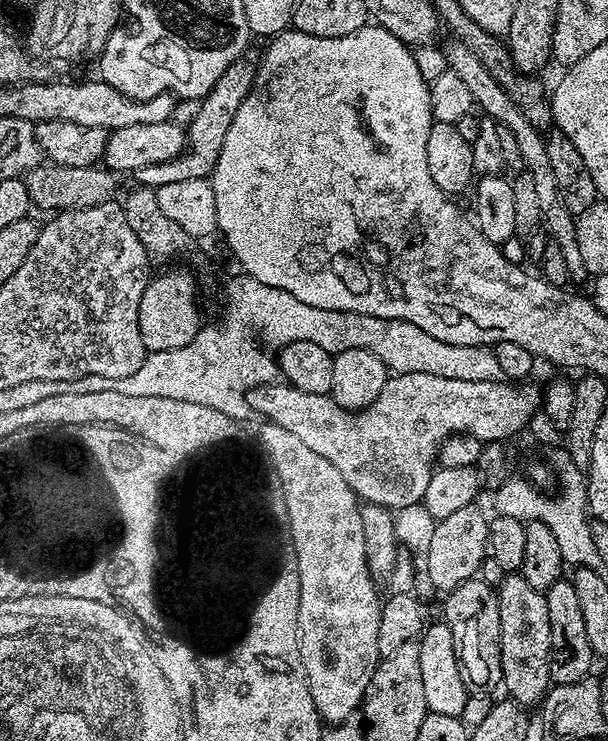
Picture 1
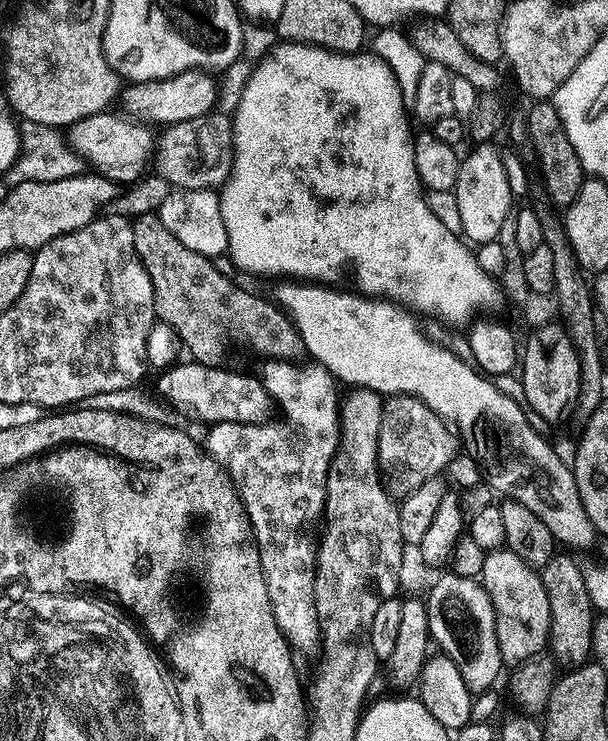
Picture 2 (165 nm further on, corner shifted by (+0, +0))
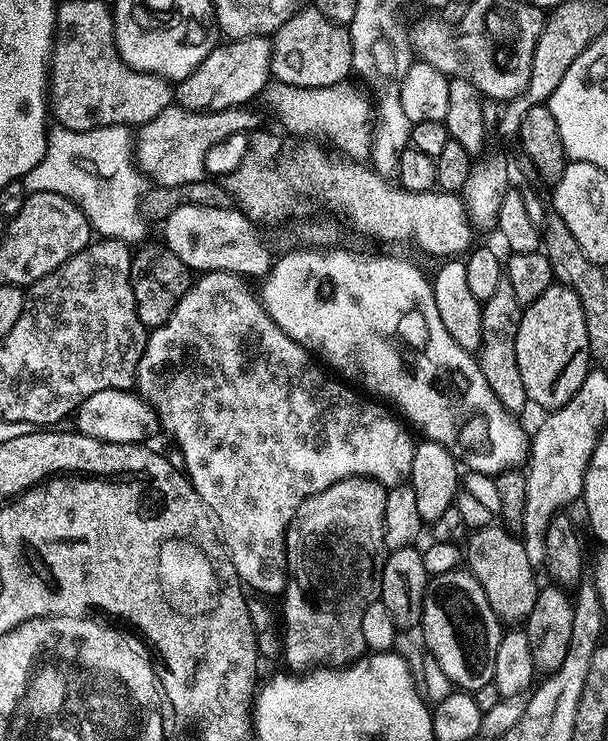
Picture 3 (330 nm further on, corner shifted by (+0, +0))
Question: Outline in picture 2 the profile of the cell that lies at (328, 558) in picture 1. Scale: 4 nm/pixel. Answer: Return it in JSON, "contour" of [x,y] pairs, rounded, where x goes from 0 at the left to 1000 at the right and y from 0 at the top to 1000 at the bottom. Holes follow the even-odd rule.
{"contour":[[[436,484],[434,507],[431,506],[431,517],[441,533],[451,541],[452,549],[461,549],[461,556],[467,560],[467,568],[462,572],[444,572],[446,570],[426,570],[421,572],[393,572],[391,570],[372,570],[370,572],[350,572],[340,579],[342,582],[342,605],[340,614],[355,622],[363,633],[375,632],[375,642],[388,652],[391,663],[401,668],[401,675],[408,680],[423,680],[423,686],[414,686],[408,691],[408,702],[414,706],[413,727],[421,735],[423,744],[431,748],[424,756],[431,773],[431,781],[438,785],[438,796],[441,806],[447,810],[447,827],[454,835],[454,842],[461,846],[461,852],[467,854],[475,865],[485,864],[513,864],[518,865],[523,858],[523,843],[520,841],[520,814],[516,812],[516,802],[513,800],[513,785],[516,781],[516,729],[505,723],[507,711],[513,706],[521,706],[523,698],[528,695],[533,684],[533,653],[539,649],[539,636],[546,628],[546,619],[554,605],[559,603],[559,559],[563,555],[563,529],[556,522],[553,509],[531,497],[530,493],[518,489],[505,489],[507,491],[493,491],[500,489],[482,489],[477,486]]]}

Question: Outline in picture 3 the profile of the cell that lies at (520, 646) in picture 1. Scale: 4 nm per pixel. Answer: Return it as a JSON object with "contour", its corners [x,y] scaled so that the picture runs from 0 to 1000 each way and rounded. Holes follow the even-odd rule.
{"contour":[[[827,710],[781,714],[768,725],[766,767],[776,779],[788,785],[799,802],[799,812],[806,812],[806,823],[831,843],[855,845],[863,841],[878,823],[885,787],[882,788],[883,768],[865,753],[862,730],[854,722],[844,721]]]}

